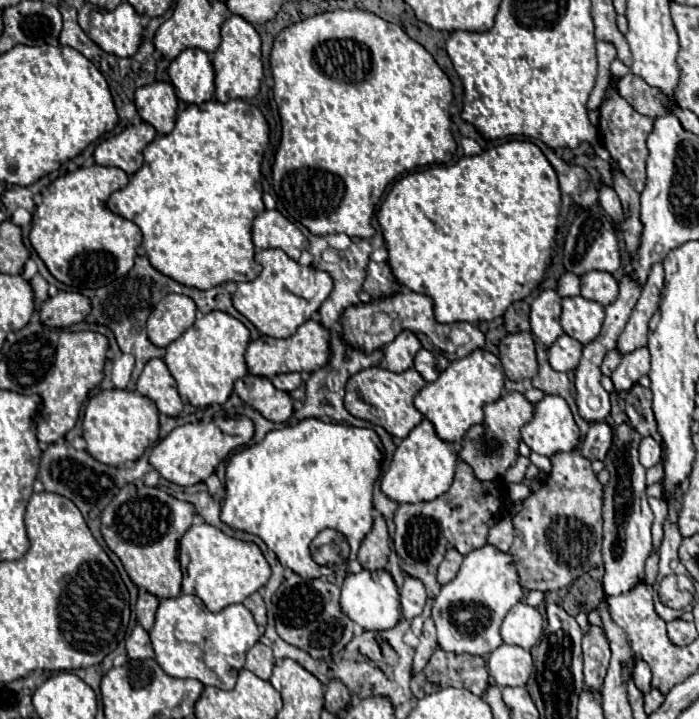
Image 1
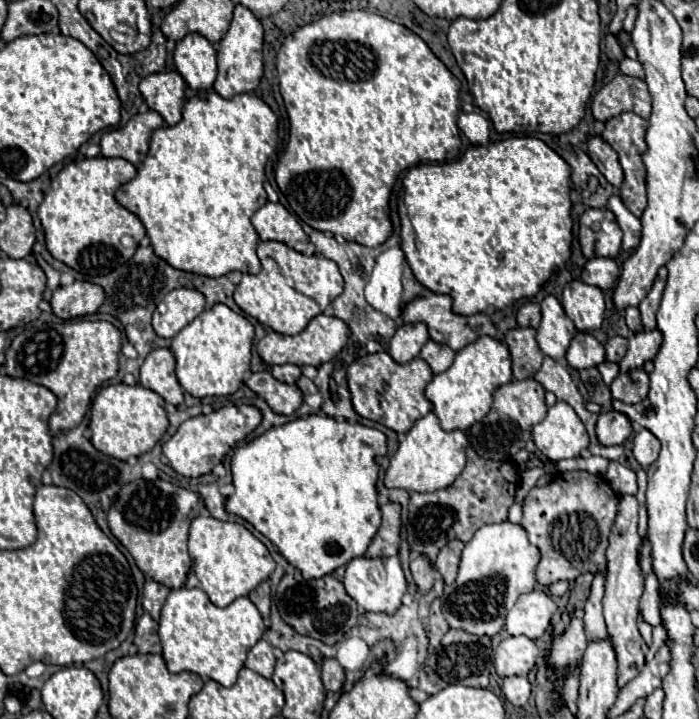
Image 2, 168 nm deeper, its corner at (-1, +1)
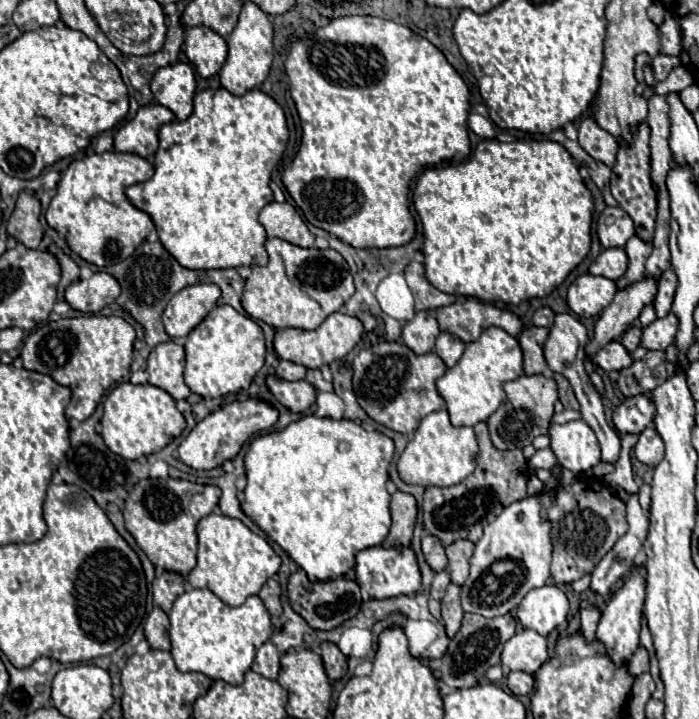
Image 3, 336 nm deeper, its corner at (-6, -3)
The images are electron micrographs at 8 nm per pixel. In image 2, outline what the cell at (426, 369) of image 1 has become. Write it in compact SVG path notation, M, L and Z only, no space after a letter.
M427 341L427 345L423 345L421 355L423 361L427 361L427 365L433 369L433 373L443 373L449 369L449 365L455 359L455 351L451 351L447 345L439 345L433 341Z

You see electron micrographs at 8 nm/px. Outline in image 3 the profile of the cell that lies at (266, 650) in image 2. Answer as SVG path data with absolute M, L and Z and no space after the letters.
M266 641L256 651L256 657L254 657L254 663L252 663L252 671L264 675L266 679L276 679L278 677L278 671L280 671L280 653L278 653L278 649L270 641Z

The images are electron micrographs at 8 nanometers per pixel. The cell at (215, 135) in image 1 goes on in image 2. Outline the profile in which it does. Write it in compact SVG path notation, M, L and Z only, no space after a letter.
M213 89L209 91L199 91L195 97L191 97L185 107L183 107L183 119L173 125L173 127L159 127L155 129L155 133L151 135L151 143L149 143L149 153L143 161L143 165L137 169L135 179L131 179L129 183L121 185L115 191L115 199L133 215L137 215L141 219L141 223L147 229L147 237L151 241L151 247L155 251L157 257L161 257L163 261L167 261L171 267L187 271L187 273L195 273L195 275L205 275L205 277L223 277L231 271L241 271L241 273L259 273L261 271L261 263L259 257L255 253L257 243L259 243L259 235L255 231L255 227L251 225L251 215L263 207L267 203L267 193L263 189L263 181L265 181L265 163L269 159L269 153L273 153L277 145L277 117L275 113L257 97L249 95L249 93L241 93L233 99L223 99L219 97Z

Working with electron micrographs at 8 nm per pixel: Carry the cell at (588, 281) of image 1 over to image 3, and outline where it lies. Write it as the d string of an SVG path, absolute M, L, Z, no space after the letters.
M608 247L594 259L594 263L590 265L590 273L604 275L616 281L620 275L624 275L626 265L628 265L628 255L624 247Z

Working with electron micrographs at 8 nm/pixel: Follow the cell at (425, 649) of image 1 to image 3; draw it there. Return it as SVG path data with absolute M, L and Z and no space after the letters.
M450 583L442 599L442 621L444 621L448 637L454 637L458 633L462 617L464 617L464 611L460 605L460 587Z

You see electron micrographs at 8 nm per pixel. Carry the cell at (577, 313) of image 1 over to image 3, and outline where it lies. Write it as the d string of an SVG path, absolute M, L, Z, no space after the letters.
M580 275L568 287L568 307L580 317L596 317L614 299L616 283L600 275Z

